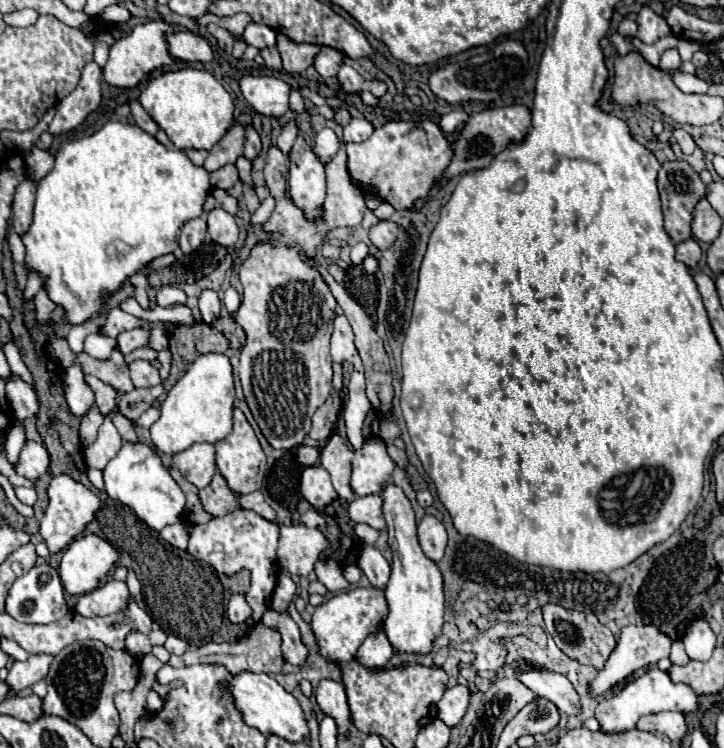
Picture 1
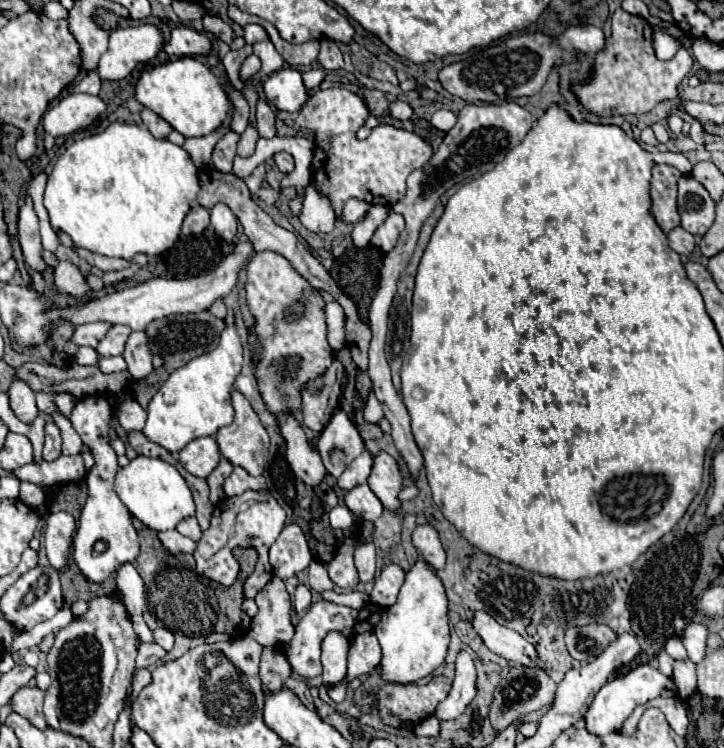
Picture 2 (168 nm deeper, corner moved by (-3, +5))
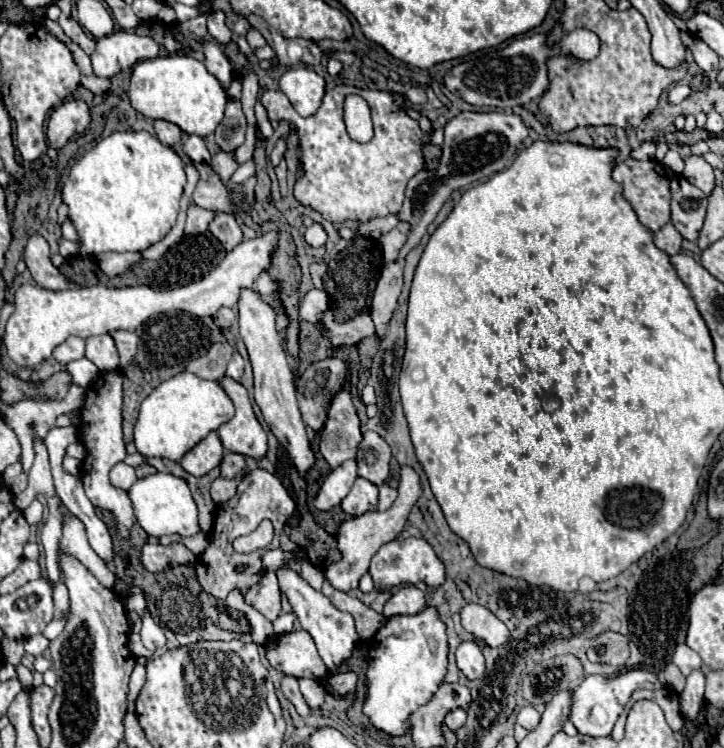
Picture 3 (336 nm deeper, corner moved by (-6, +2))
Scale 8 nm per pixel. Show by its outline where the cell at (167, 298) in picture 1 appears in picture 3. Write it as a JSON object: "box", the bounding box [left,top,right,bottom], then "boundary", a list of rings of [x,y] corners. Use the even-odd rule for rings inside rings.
{"box":[3,233,277,367],"boundary":[[[265,233],[263,237],[243,241],[233,251],[229,251],[207,277],[175,289],[153,289],[149,285],[109,289],[103,285],[95,285],[89,289],[51,291],[39,285],[19,285],[13,299],[15,309],[7,321],[3,337],[7,355],[21,367],[35,367],[41,361],[49,359],[53,349],[61,345],[69,335],[87,339],[101,333],[135,331],[147,319],[169,311],[185,311],[195,317],[211,317],[221,307],[233,307],[239,301],[241,291],[249,289],[253,285],[253,279],[257,279],[261,271],[269,269],[275,245],[277,233]]]}

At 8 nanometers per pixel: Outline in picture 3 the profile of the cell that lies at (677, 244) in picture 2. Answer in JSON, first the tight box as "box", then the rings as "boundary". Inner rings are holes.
{"box":[655,223,683,255],"boundary":[[[669,223],[669,225],[665,225],[661,231],[655,233],[655,245],[657,245],[659,249],[663,249],[665,253],[669,253],[669,255],[677,255],[677,253],[681,253],[683,237],[681,237],[681,233]]]}

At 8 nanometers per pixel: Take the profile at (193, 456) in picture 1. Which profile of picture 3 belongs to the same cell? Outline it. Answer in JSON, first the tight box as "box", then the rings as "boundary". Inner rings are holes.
{"box":[179,433,225,477],"boundary":[[[209,433],[191,451],[187,451],[179,463],[187,473],[201,477],[201,475],[207,475],[211,469],[219,467],[223,461],[223,455],[225,455],[225,451],[219,441],[219,435]]]}

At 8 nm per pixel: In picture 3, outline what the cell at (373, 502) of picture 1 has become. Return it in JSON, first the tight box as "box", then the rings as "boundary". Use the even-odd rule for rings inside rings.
{"box":[341,477,379,517],"boundary":[[[357,477],[353,489],[349,491],[349,495],[341,501],[341,507],[345,513],[353,515],[353,517],[359,517],[363,513],[369,513],[369,511],[377,511],[377,497],[379,497],[379,491],[373,483],[369,483],[367,479],[361,479]]]}

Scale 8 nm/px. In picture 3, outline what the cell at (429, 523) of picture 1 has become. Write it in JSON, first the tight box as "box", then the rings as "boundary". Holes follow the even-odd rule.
{"box":[369,537,445,591],"boundary":[[[423,537],[395,539],[395,541],[383,545],[375,553],[369,573],[371,573],[373,581],[375,581],[377,591],[381,591],[383,587],[395,587],[395,585],[407,585],[407,583],[415,585],[419,581],[423,581],[423,583],[427,583],[431,587],[439,587],[445,581],[445,565],[439,561],[433,547]]]}

